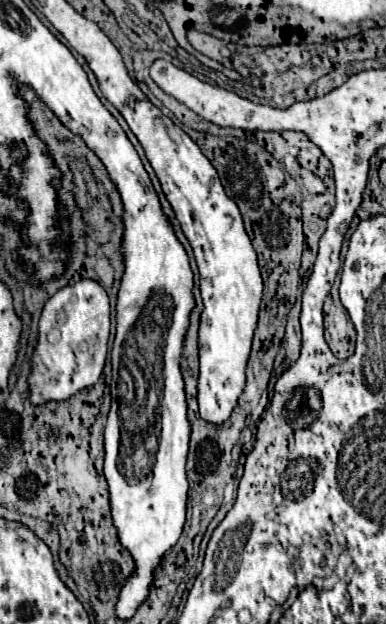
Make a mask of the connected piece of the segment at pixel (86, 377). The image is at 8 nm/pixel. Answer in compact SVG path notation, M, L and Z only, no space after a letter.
M80 280L58 290L44 306L40 322L38 322L38 344L32 354L30 372L28 372L28 388L30 388L30 402L34 406L48 404L52 400L68 400L76 392L90 388L98 382L104 370L106 354L108 354L108 334L110 334L110 306L108 294L96 280Z

